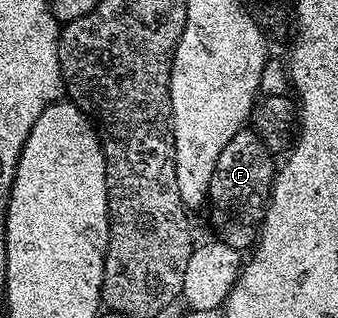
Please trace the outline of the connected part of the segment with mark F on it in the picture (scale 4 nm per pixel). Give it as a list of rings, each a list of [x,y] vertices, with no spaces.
[[[252,131],[239,132],[226,140],[219,159],[215,159],[215,175],[211,175],[207,198],[216,240],[240,251],[248,250],[256,242],[273,183],[275,161],[273,165],[272,156],[265,142]]]

